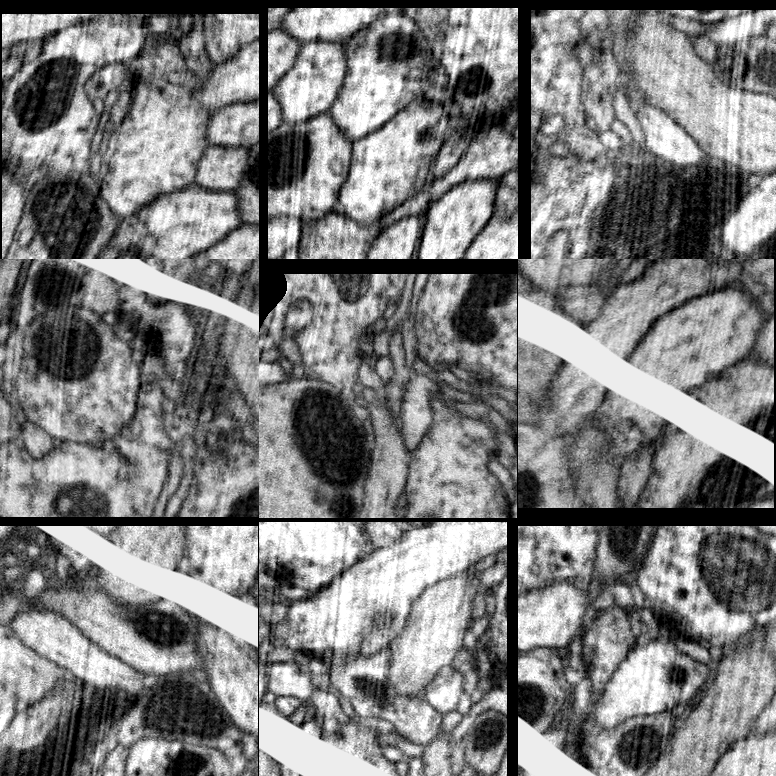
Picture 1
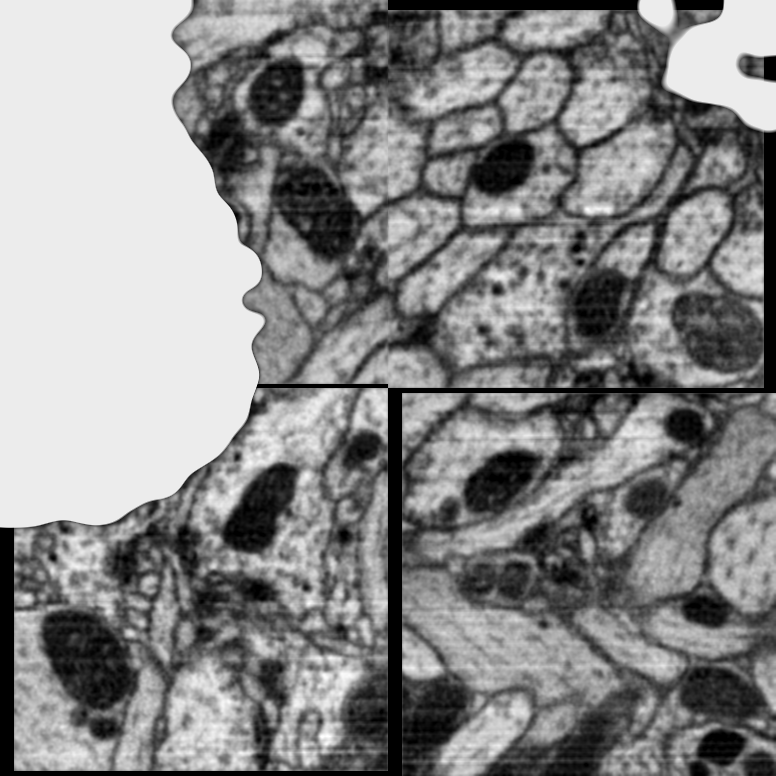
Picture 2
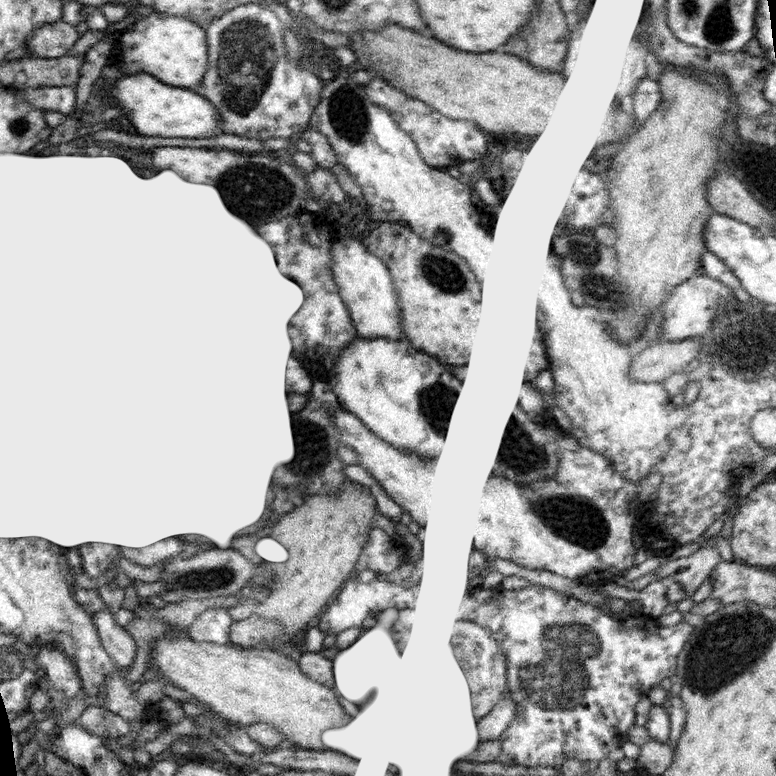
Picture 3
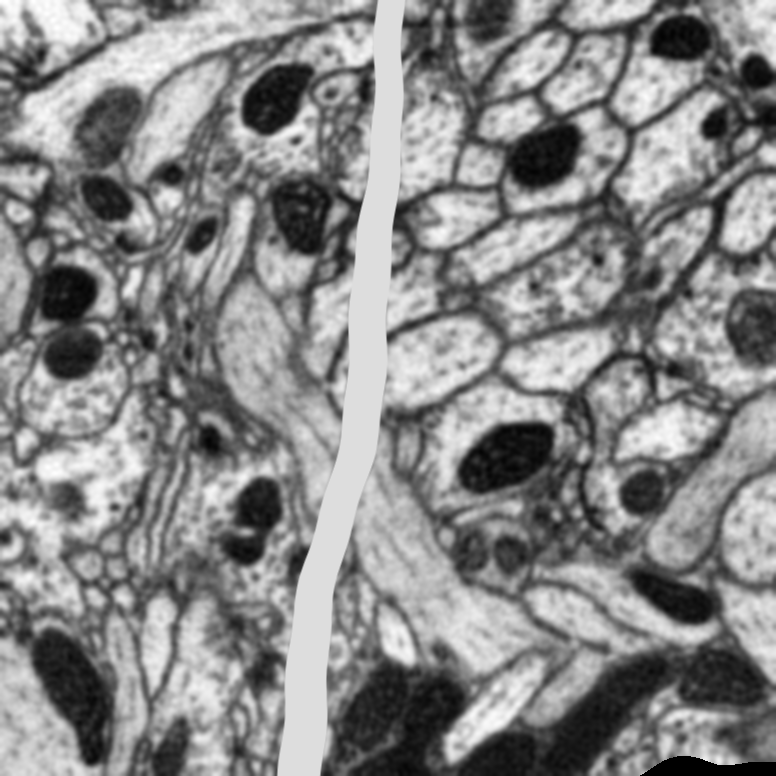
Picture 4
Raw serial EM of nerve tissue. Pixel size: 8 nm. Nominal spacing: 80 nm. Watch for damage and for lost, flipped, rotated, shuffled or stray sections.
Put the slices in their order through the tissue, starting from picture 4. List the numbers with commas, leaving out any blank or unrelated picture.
4, 1, 2, 3

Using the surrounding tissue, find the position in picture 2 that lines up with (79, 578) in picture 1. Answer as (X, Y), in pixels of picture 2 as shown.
(616, 564)

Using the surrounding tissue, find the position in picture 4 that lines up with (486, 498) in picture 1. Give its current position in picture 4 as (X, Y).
(218, 738)

